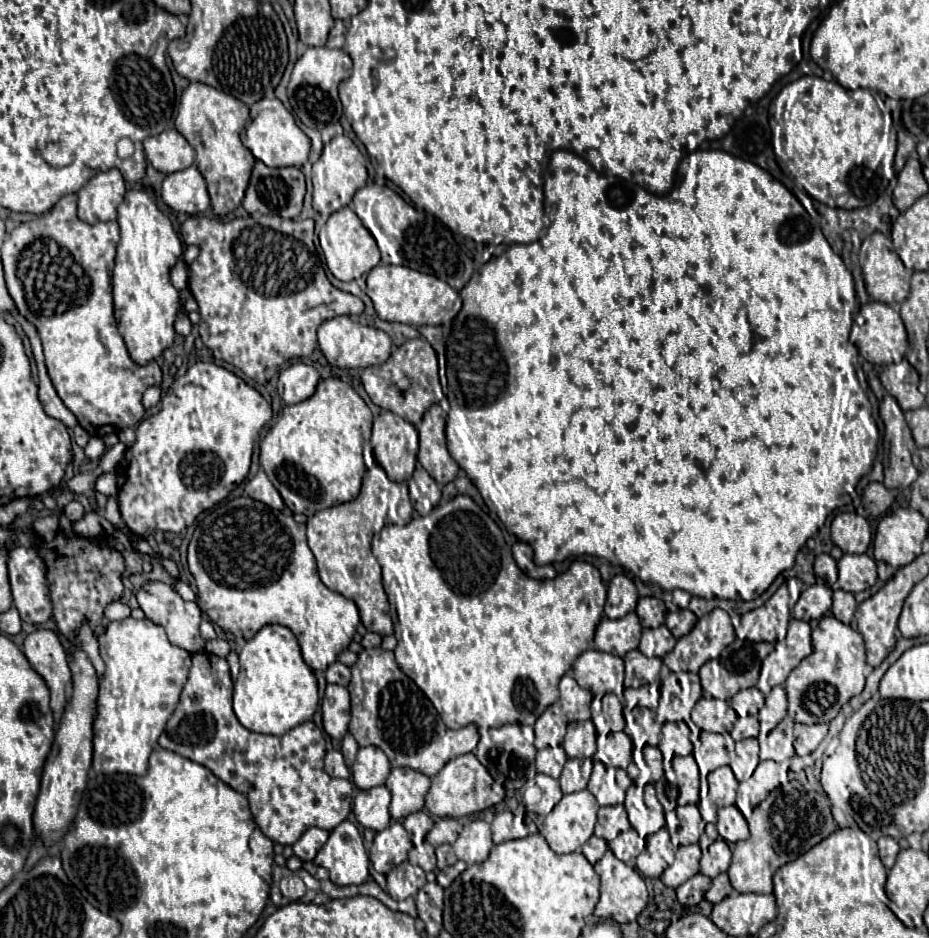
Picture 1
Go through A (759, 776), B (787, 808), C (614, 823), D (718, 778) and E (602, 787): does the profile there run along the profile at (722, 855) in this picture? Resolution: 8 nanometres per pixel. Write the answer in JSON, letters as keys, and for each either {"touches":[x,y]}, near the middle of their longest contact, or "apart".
{"A":"apart","B":{"touches":[730,860]},"C":"apart","D":"apart","E":"apart"}

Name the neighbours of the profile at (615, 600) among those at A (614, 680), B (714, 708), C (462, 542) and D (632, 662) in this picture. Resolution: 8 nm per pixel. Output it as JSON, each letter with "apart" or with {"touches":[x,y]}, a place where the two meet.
{"A":"apart","B":"apart","C":{"touches":[605,600]},"D":"apart"}

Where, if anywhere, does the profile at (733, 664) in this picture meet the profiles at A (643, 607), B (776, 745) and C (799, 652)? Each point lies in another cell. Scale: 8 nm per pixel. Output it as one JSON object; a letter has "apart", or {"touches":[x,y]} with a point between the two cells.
{"A":"apart","B":"apart","C":{"touches":[761,664]}}

